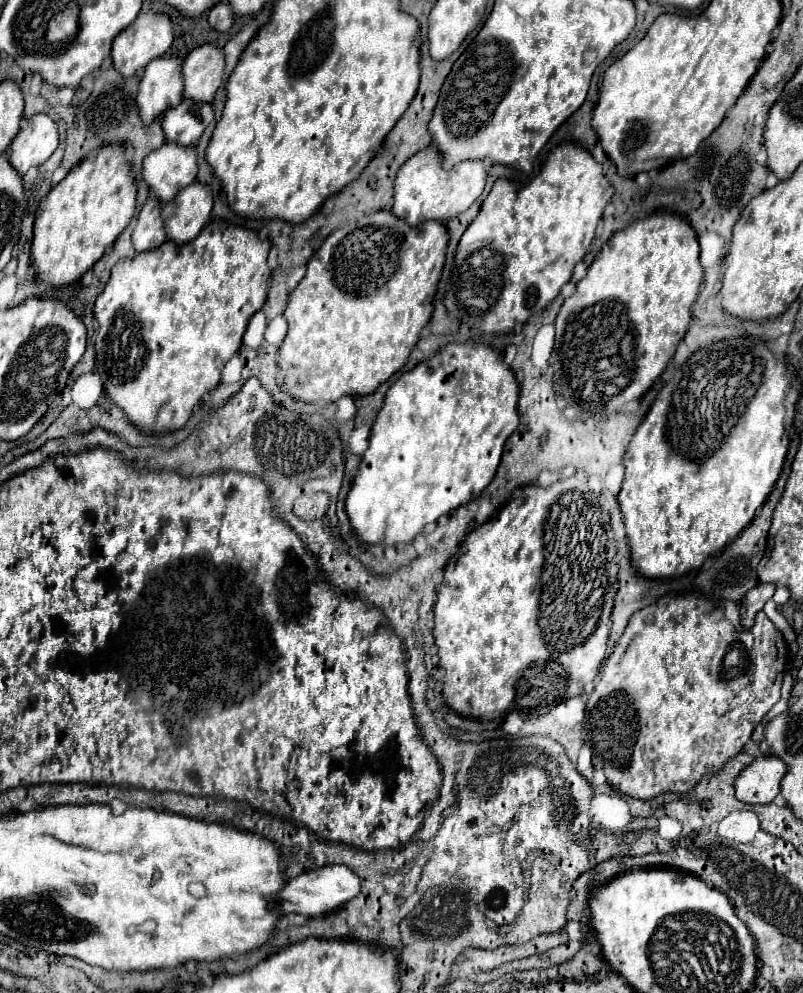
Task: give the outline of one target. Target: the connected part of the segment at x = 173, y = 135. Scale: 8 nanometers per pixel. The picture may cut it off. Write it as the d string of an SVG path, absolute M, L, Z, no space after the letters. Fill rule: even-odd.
M183 99L177 107L163 113L163 133L167 141L179 145L195 145L205 127L215 119L213 103L199 103Z

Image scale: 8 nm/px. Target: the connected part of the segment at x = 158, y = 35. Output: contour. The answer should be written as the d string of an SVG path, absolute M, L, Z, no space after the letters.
M141 11L137 15L137 19L133 21L133 25L129 25L127 29L121 31L121 35L117 35L113 39L113 47L111 47L111 59L113 59L113 67L125 75L131 77L137 71L141 71L151 59L165 55L165 51L171 47L173 43L173 25L171 19L163 13L153 13L153 11Z

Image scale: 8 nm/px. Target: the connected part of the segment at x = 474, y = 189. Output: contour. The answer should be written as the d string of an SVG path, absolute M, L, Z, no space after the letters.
M429 145L415 153L405 165L399 169L395 179L395 203L393 213L405 219L409 225L417 227L425 221L447 221L467 211L475 199L483 193L487 181L487 169L481 159L477 161L461 161L451 169L443 167L443 155L435 145Z

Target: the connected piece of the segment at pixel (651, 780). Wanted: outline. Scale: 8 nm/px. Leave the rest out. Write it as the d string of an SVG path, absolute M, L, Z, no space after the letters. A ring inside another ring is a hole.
M691 592L679 595L665 595L651 603L649 607L637 611L621 635L621 639L615 645L615 651L611 657L605 661L601 669L601 679L595 685L587 709L585 709L585 729L587 729L587 745L591 747L593 753L593 767L601 769L607 777L607 783L621 791L623 795L629 795L633 799L653 799L661 793L685 793L695 787L695 783L709 773L715 773L717 769L723 767L723 763L731 757L735 757L745 743L751 739L753 729L761 723L761 719L767 715L767 711L779 701L779 691L787 667L787 655L781 655L787 651L783 635L775 625L765 617L765 613L757 613L755 625L751 629L745 629L741 625L741 613L739 613L739 603L731 603L729 611L733 611L733 623L725 617L725 607L723 603L713 603L705 599L701 593Z

